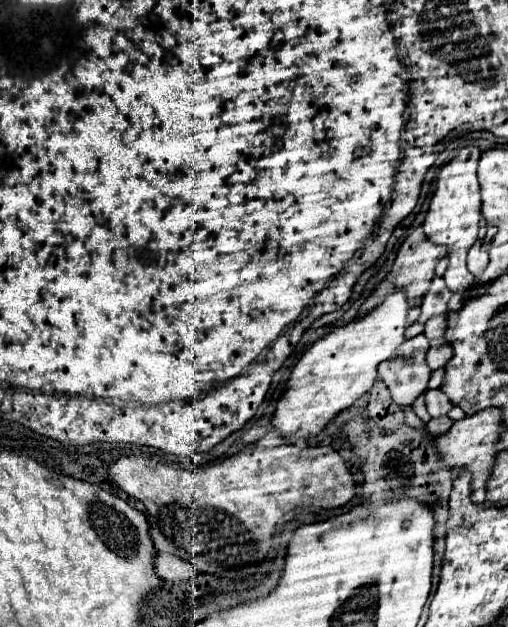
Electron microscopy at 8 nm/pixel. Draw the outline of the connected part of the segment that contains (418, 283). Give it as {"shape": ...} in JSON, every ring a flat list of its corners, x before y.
{"shape":[[421,237,419,241,405,241,403,245,401,245,401,249,399,249,399,253,397,253,397,259,395,259,395,263,393,263,393,269,391,269,391,273,387,275,387,279,381,283,381,287,379,289,375,289,373,291,373,295,361,305,361,309,359,309,359,315,357,317,365,317,367,313,371,313,381,301,383,301,383,297,385,295,389,295,389,293,393,293,393,287,395,289,401,289,401,291,405,291,405,295,407,295,407,303,409,303,409,307,419,307,421,305,421,301,423,301,423,297,425,297,425,293,429,291,429,283,433,281,433,277,435,277,435,265,439,263,439,259,443,259,447,255,447,249,445,247,439,247,439,245,433,245,431,241,427,241,425,237]]}

